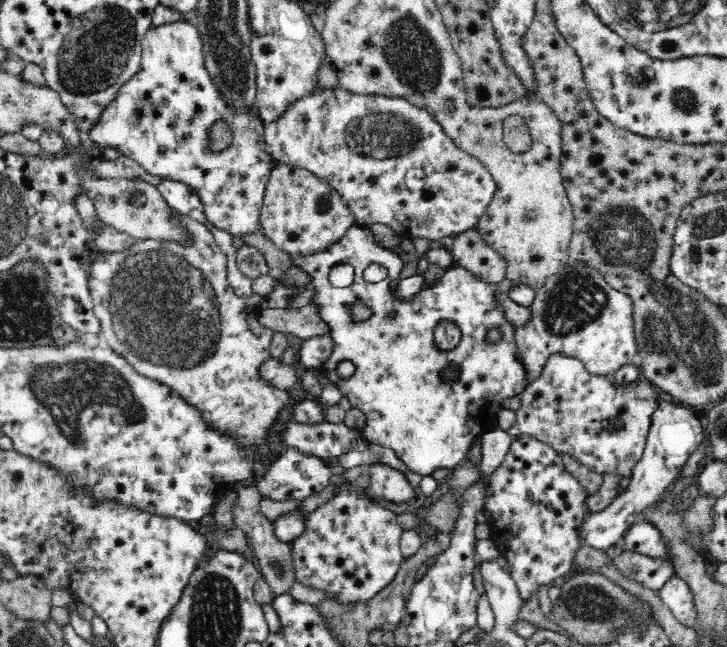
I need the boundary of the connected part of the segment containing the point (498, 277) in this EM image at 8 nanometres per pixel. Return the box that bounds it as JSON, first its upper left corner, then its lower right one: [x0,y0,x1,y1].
[447,228,510,283]

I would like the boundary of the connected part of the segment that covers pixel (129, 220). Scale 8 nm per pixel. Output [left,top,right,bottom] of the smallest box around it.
[83,178,196,247]

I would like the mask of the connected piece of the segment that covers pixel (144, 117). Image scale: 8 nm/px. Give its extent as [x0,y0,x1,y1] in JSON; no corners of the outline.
[89,18,276,239]

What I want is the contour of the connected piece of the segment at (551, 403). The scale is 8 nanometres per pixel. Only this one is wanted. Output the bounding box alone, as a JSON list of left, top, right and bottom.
[506,352,659,478]

